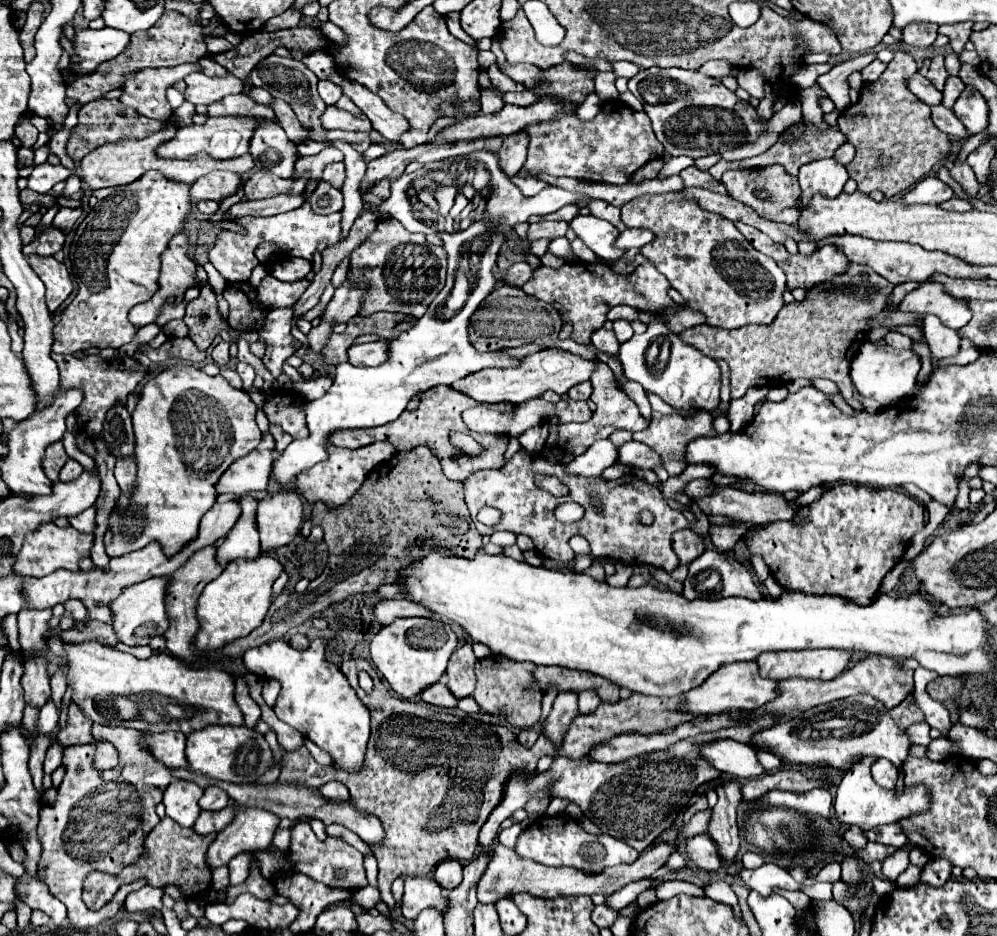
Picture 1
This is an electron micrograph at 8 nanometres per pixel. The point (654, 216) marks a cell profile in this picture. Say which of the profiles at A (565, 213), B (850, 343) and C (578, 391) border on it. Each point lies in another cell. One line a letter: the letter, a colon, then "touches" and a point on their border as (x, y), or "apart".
A: apart
B: touches (747, 324)
C: apart

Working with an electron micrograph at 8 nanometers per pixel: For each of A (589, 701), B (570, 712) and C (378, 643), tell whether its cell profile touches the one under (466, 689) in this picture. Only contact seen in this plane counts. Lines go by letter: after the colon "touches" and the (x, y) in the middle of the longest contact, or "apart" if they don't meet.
A: apart
B: apart
C: touches (448, 661)

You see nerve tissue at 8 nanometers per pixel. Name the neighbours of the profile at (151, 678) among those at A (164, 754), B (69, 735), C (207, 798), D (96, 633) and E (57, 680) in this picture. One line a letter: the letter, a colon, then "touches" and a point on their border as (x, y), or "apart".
A: touches (166, 731)
B: touches (83, 712)
C: apart
D: touches (102, 643)
E: touches (67, 672)

